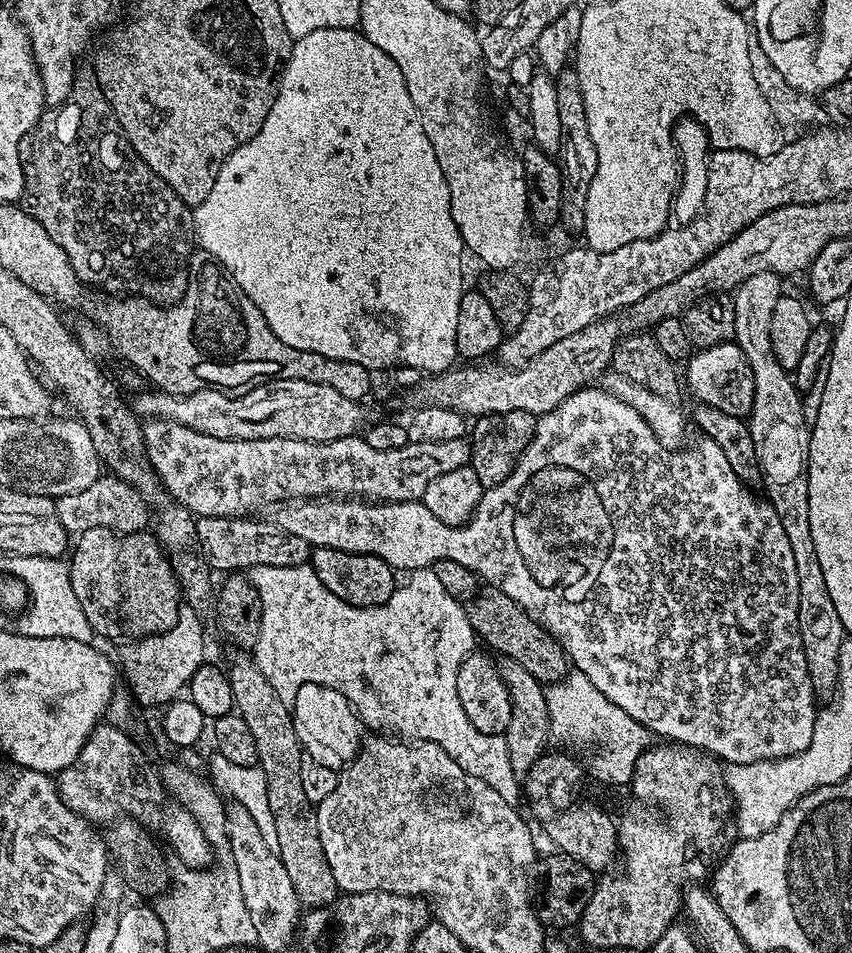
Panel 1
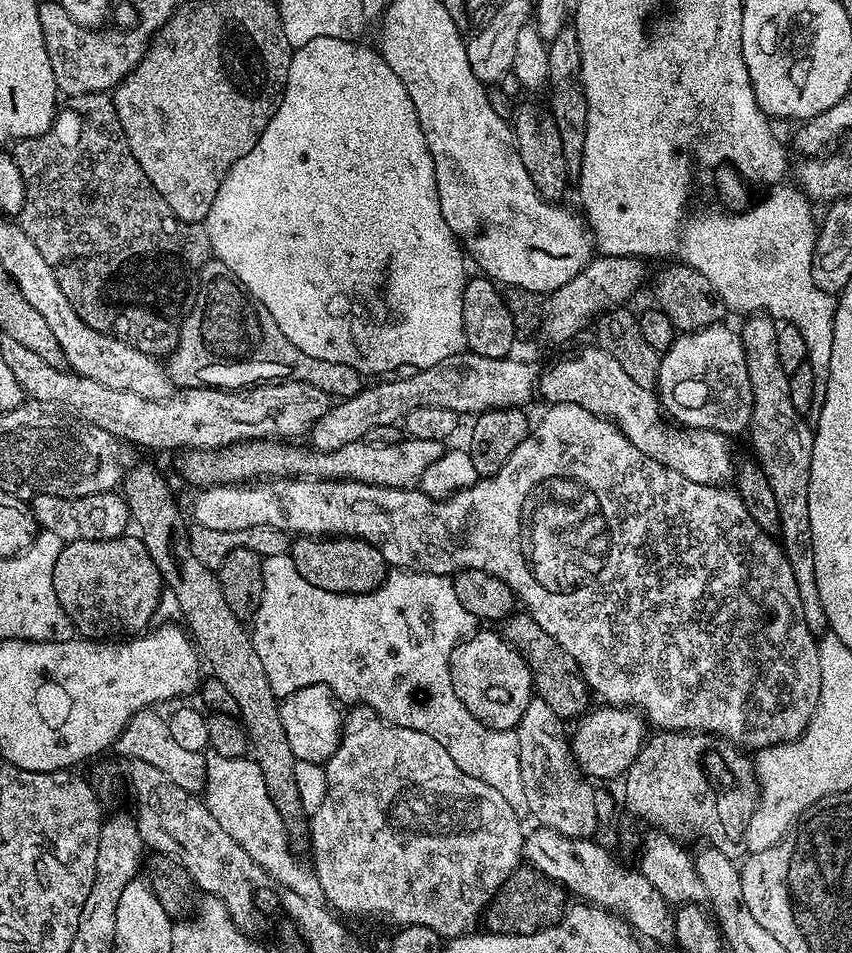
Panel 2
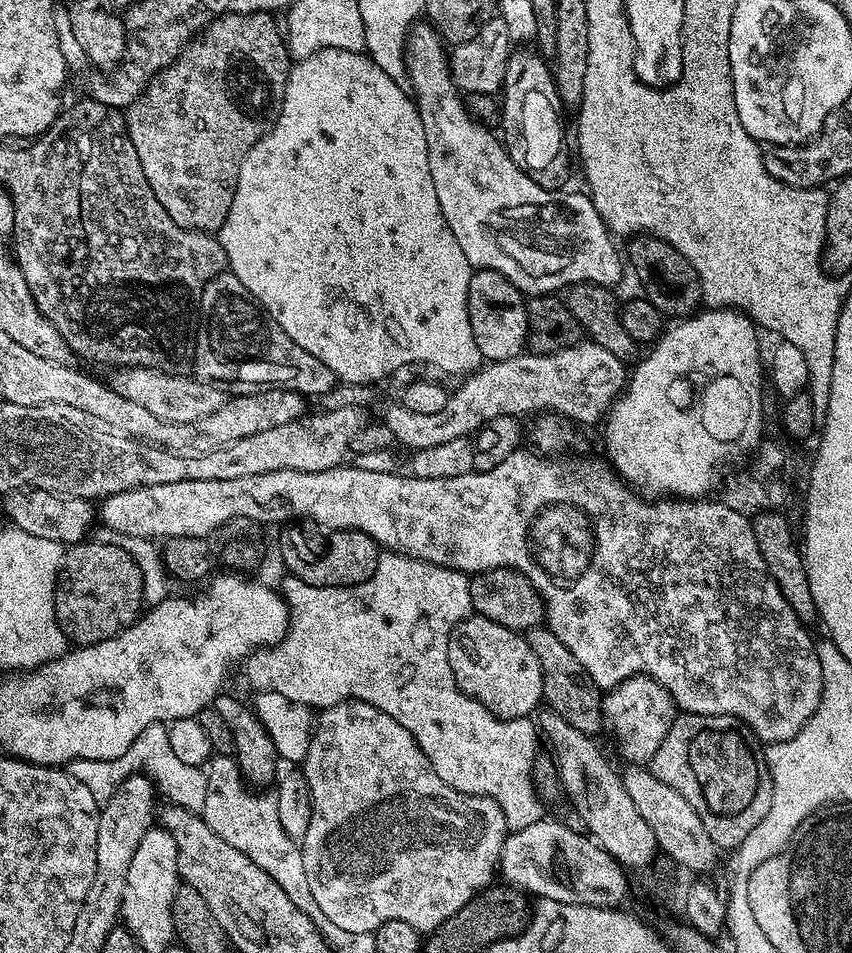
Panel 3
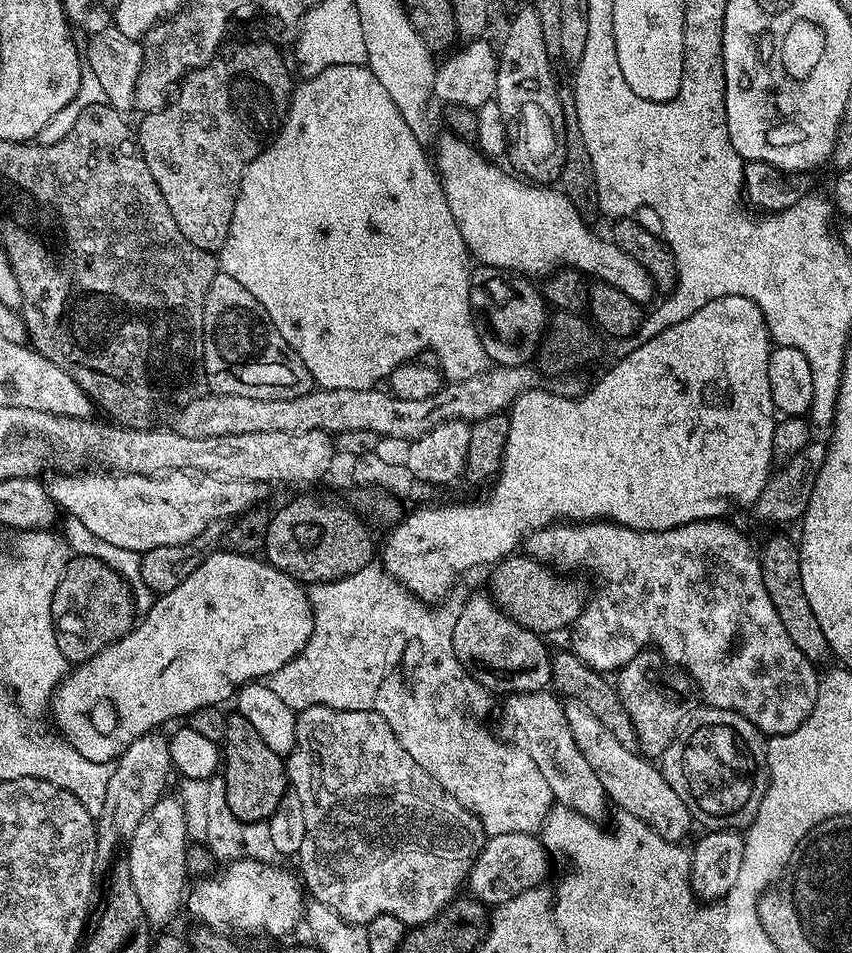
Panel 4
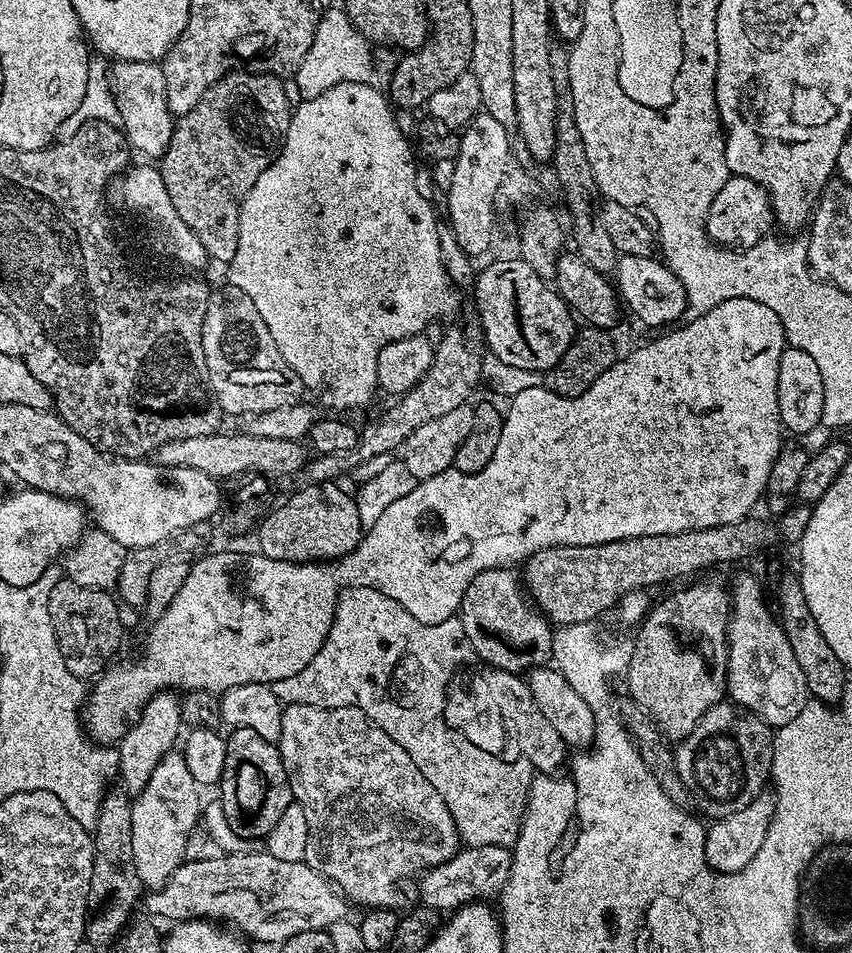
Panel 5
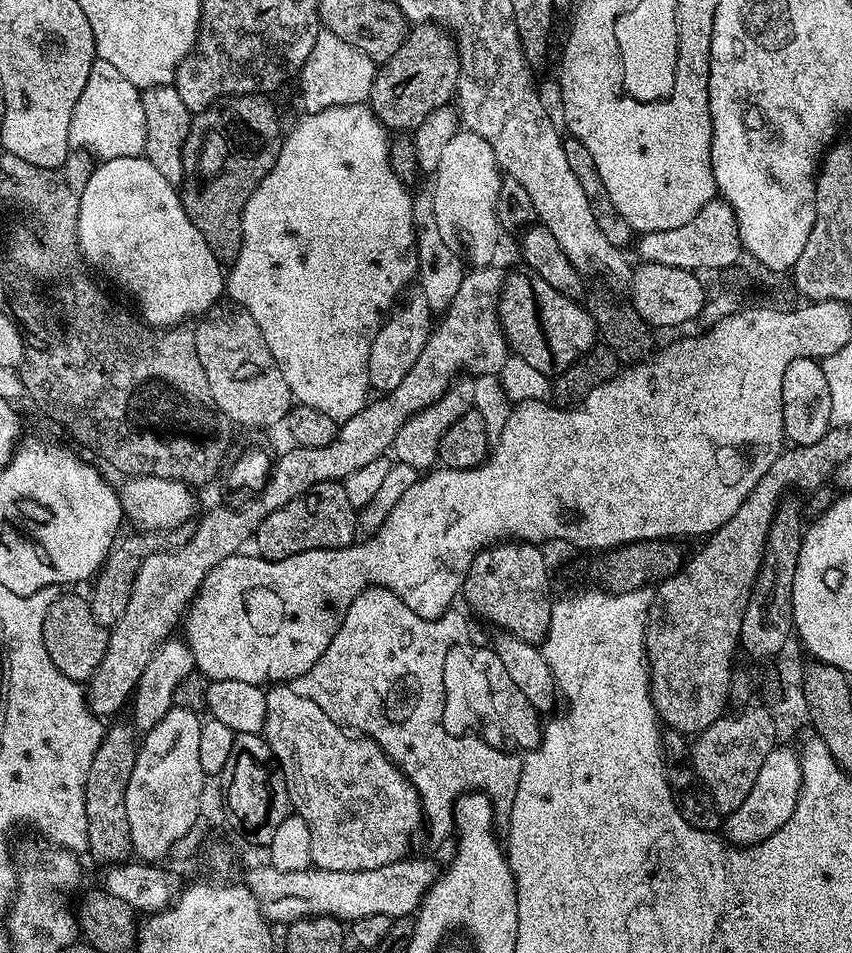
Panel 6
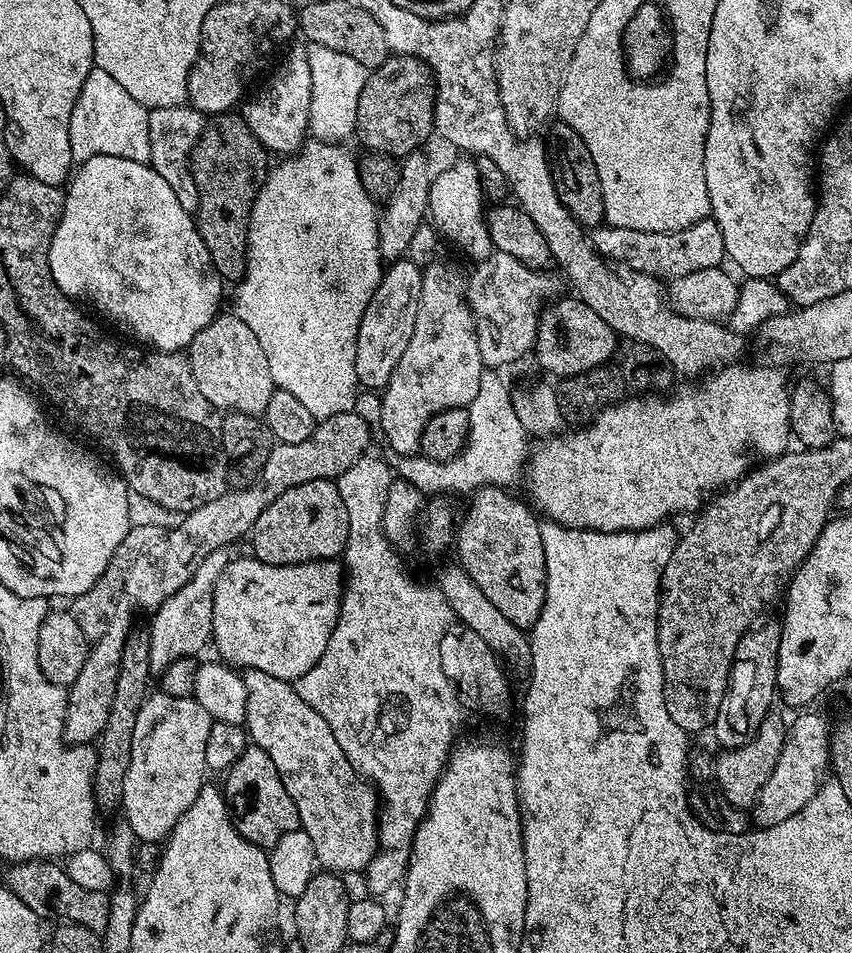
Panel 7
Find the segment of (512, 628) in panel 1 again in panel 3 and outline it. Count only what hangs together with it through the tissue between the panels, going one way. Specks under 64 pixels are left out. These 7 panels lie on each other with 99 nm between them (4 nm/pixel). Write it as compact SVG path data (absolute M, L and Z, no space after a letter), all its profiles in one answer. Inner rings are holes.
M546 626L532 628L526 632L526 639L530 650L538 658L538 666L542 666L543 703L551 711L557 712L574 730L582 730L582 734L599 737L600 727L606 724L606 705L602 699L601 689L596 687L593 680L585 676L578 658L558 642L558 638Z

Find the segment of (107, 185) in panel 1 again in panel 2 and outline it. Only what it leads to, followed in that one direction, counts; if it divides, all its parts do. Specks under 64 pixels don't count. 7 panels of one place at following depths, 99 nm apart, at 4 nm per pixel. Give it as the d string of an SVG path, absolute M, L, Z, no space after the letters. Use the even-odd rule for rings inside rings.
M88 92L85 96L71 97L67 104L68 108L61 107L57 111L56 119L41 136L31 136L29 140L21 140L15 145L14 159L24 183L24 209L18 217L20 229L26 234L26 238L30 238L30 242L34 242L34 246L38 246L38 254L42 254L42 258L46 258L46 262L52 267L52 273L58 286L62 286L62 294L66 294L70 306L74 308L78 318L82 318L82 322L86 322L86 326L107 336L118 338L138 350L142 350L142 354L167 358L172 355L172 351L178 344L184 317L188 315L188 310L194 303L194 281L210 259L212 247L208 241L207 227L203 223L187 224L182 222L176 217L174 210L170 206L166 206L162 194L158 194L158 190L154 190L150 178L146 178L142 166L138 166L138 162L126 142L124 131L118 122L118 114L112 105L111 95L103 92Z

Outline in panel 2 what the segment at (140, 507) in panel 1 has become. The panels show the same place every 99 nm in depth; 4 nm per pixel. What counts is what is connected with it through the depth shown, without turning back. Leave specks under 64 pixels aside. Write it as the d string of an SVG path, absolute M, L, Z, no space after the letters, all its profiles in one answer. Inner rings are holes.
M119 491L99 492L89 496L55 496L36 494L31 497L30 507L37 525L58 538L70 540L119 540L129 531L128 504Z

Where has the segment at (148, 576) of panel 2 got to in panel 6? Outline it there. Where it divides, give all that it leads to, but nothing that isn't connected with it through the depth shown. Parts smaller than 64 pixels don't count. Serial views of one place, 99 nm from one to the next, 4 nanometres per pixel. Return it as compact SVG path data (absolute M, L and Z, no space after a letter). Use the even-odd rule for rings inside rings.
M63 594L50 606L49 613L44 619L44 645L46 654L50 654L50 662L66 678L87 682L98 670L98 662L102 662L102 654L106 654L109 629L98 624L92 613L89 601L80 596Z

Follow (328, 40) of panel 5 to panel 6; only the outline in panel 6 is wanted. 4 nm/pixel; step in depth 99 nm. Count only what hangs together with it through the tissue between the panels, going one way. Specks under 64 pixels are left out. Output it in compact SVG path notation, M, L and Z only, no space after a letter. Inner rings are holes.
M322 30L314 42L314 50L310 50L310 58L306 58L304 68L298 77L300 104L304 107L303 111L305 113L321 112L330 106L346 106L357 103L356 92L366 94L372 88L377 67L377 61L366 58L366 54L362 54L362 50L354 50L354 46L350 46L350 42L342 42L342 38L338 38L338 34L330 34Z

